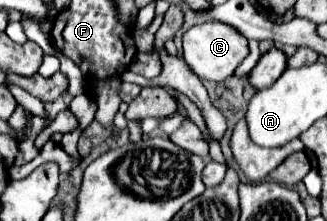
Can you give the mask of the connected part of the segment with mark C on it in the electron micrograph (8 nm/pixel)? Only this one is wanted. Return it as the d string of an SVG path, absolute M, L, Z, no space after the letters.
M205 21L201 25L191 27L183 35L183 57L191 67L191 71L201 79L209 79L209 81L227 79L229 75L233 75L237 65L247 57L247 53L249 53L247 39L241 33L237 33L237 29L233 29L231 25L219 21Z

